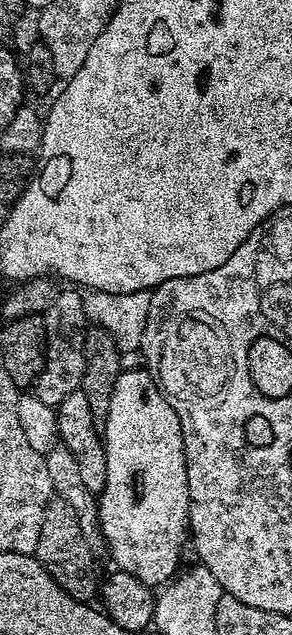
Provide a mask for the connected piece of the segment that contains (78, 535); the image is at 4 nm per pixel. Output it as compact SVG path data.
M51 497L44 508L36 557L48 576L52 576L52 580L69 598L87 604L95 601L100 590L99 575L94 575L96 556L91 552L88 540L84 540L84 532L80 528L76 512L72 512L72 508L63 498Z

